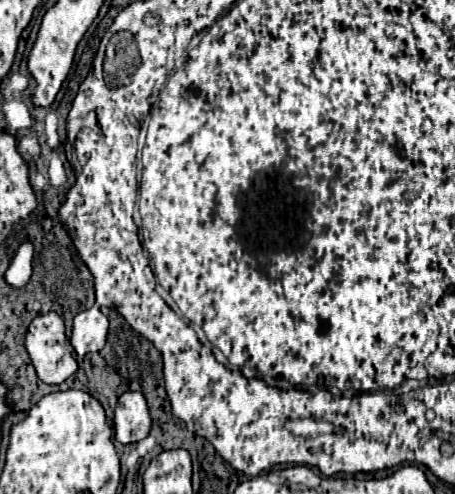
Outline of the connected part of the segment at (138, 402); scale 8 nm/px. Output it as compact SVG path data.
M125 392L119 396L115 418L115 440L121 444L131 444L143 440L151 430L151 416L141 392Z

